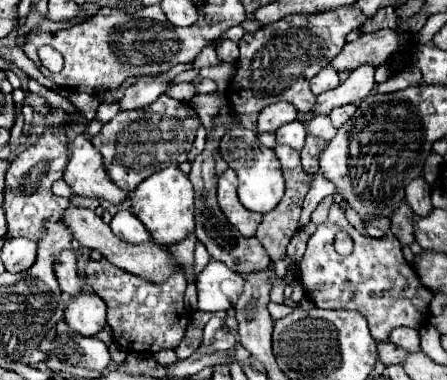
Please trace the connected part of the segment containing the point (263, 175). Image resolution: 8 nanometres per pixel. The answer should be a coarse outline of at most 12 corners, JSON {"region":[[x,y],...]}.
{"region":[[232,126],[220,154],[238,174],[240,202],[266,214],[284,194],[280,162],[252,130]]}

